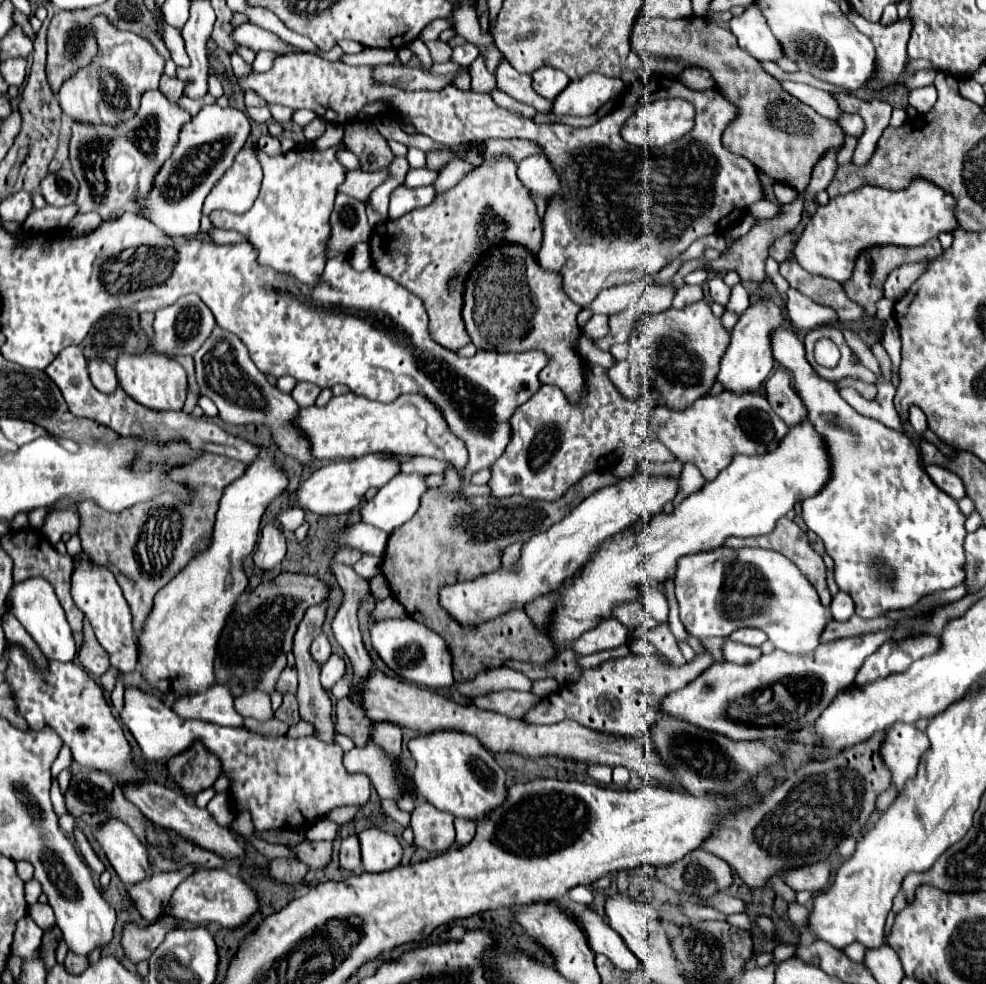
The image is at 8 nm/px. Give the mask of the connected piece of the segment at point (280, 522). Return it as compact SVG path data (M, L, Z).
M289 507L281 513L277 513L277 517L275 517L277 527L283 531L295 531L303 521L305 521L305 511L301 507Z

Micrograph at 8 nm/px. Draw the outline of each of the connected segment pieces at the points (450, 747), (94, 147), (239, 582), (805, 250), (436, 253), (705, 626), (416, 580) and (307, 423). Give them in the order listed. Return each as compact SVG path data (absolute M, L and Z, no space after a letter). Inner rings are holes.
M433 731L413 737L407 749L415 761L415 785L421 797L437 809L449 811L455 817L483 819L505 799L505 771L477 737L463 731Z
M147 91L141 97L139 111L135 117L119 125L89 125L73 121L69 155L71 167L79 181L79 211L97 211L103 221L115 219L125 211L137 213L133 199L149 191L153 175L161 169L161 163L169 159L173 143L181 127L191 120L191 115L183 110L177 102L170 102L161 91Z
M261 447L247 471L225 489L209 547L199 551L179 575L155 595L153 611L137 639L139 663L151 685L159 687L177 677L177 697L201 693L213 685L213 655L221 627L225 625L225 615L233 611L233 603L237 603L239 595L243 595L249 585L243 561L255 549L267 505L281 497L287 485L289 479L283 465L277 463L267 447Z
M925 179L911 183L905 191L861 187L849 195L835 197L829 205L817 209L797 241L795 257L805 271L843 283L849 279L857 255L873 245L917 247L943 231L955 229L957 219L953 219L953 197L933 187L933 183L925 183Z
M509 155L485 159L481 167L467 173L455 187L451 187L445 193L439 193L433 199L433 203L409 211L399 221L389 221L375 227L371 233L369 247L375 269L387 277L393 277L397 283L407 287L413 295L417 295L423 301L429 315L431 339L449 351L457 351L471 341L461 319L461 295L465 275L475 267L475 263L481 263L483 251L489 251L489 247L493 247L493 243L499 241L515 241L529 247L535 253L541 247L541 219L535 211L535 203L529 191L521 187L521 181L517 179L517 163Z
M717 547L711 551L685 555L677 561L675 571L675 595L679 601L681 623L693 637L729 637L741 627L759 627L767 633L769 641L789 653L815 651L819 645L821 631L825 623L831 621L831 611L825 609L813 589L813 585L803 577L803 573L781 553L769 549L731 549Z
M449 469L445 473L445 485L441 489L429 489L429 495L421 501L421 511L417 511L411 521L401 525L399 531L389 537L383 559L383 575L407 613L447 641L447 647L453 651L453 675L457 683L471 679L479 671L501 667L507 659L547 665L557 657L557 649L547 637L535 631L523 607L515 607L487 623L479 623L475 629L463 627L441 607L437 599L439 589L497 571L507 545L525 543L533 535L547 531L591 493L609 487L615 481L617 477L611 471L587 473L559 501L531 501L521 495L505 499L493 499L491 495L459 499L457 491L461 477L455 469Z
M345 393L333 397L325 409L315 405L301 409L297 425L305 431L305 435L309 435L309 439L313 439L313 455L321 461L357 459L375 451L391 451L399 455L445 459L453 463L455 469L463 469L467 463L465 443L449 431L441 409L421 393L399 395L393 403L379 403Z

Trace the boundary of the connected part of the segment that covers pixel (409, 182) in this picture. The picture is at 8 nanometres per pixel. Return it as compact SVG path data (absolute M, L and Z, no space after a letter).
M409 169L405 177L405 187L425 187L437 179L437 173L429 169Z

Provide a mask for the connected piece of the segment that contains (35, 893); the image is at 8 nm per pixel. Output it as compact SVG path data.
M35 879L27 881L25 883L25 901L27 901L27 905L33 905L39 895L41 895L41 885Z

